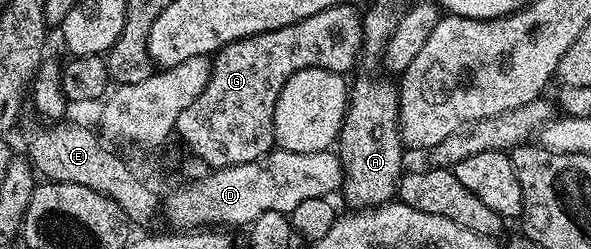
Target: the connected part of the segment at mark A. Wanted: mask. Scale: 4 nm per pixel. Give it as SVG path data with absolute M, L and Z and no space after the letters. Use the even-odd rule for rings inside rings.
M364 72L356 81L351 81L348 108L340 127L338 155L344 166L342 193L352 210L389 203L397 195L400 178L406 172L406 149L400 136L400 89L395 79L381 72Z

